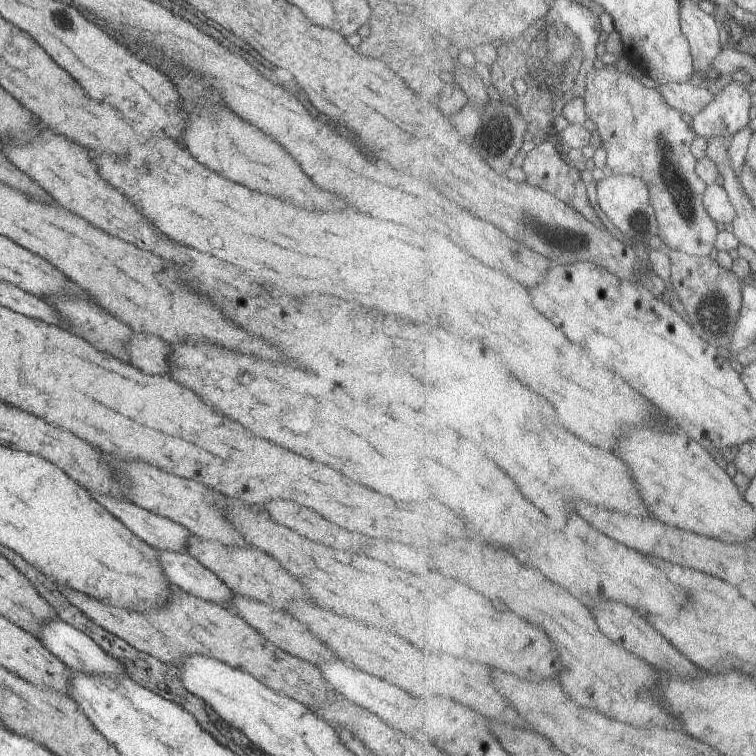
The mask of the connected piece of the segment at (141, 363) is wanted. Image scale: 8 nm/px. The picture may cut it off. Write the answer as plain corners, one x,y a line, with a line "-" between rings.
136,334
132,342
128,344
128,352
132,354
132,364
142,368
146,374
164,374
168,370
166,356
168,356
168,344
164,338

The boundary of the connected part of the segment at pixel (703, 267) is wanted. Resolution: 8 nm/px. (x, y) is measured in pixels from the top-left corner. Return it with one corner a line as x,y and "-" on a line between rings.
672,250
672,283
680,296
686,314
700,336
706,336
710,344
732,350
736,326
742,318
745,303
745,280
734,269
722,266
718,258
694,256
686,252

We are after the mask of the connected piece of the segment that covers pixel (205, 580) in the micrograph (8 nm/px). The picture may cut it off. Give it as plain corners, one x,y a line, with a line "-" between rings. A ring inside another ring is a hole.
158,551
158,562
164,576
168,578
168,583
172,582
180,590
200,600
229,609
235,592
228,588
223,580
218,580
201,561
188,553

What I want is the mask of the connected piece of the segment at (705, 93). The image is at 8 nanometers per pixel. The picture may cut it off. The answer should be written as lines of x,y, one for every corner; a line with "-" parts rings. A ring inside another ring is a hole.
663,83
659,89
666,94
672,106
684,111
688,117
704,112
719,95
708,86
691,83

